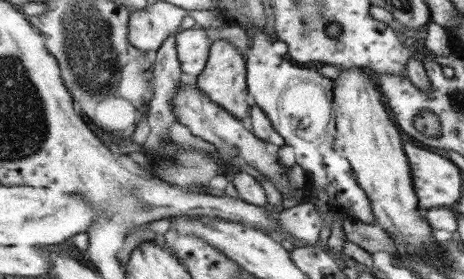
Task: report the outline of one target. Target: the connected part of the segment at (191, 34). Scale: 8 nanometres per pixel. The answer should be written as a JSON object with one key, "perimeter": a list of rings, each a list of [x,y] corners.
{"perimeter":[[[181,29],[176,33],[175,47],[184,74],[198,76],[207,63],[213,38],[201,29]]]}

